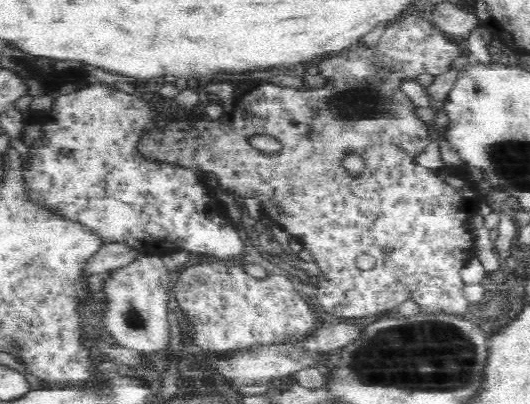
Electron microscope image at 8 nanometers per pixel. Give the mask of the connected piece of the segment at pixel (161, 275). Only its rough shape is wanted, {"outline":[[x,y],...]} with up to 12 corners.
{"outline":[[139,255],[104,282],[104,324],[145,354],[170,343],[169,272]]}

